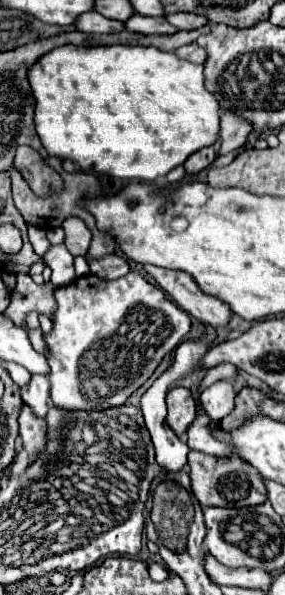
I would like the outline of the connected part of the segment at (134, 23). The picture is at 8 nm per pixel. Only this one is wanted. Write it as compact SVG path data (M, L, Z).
M132 16L132 20L126 20L126 30L138 32L138 34L174 34L178 32L176 26L168 24L166 18L148 18L148 16Z

